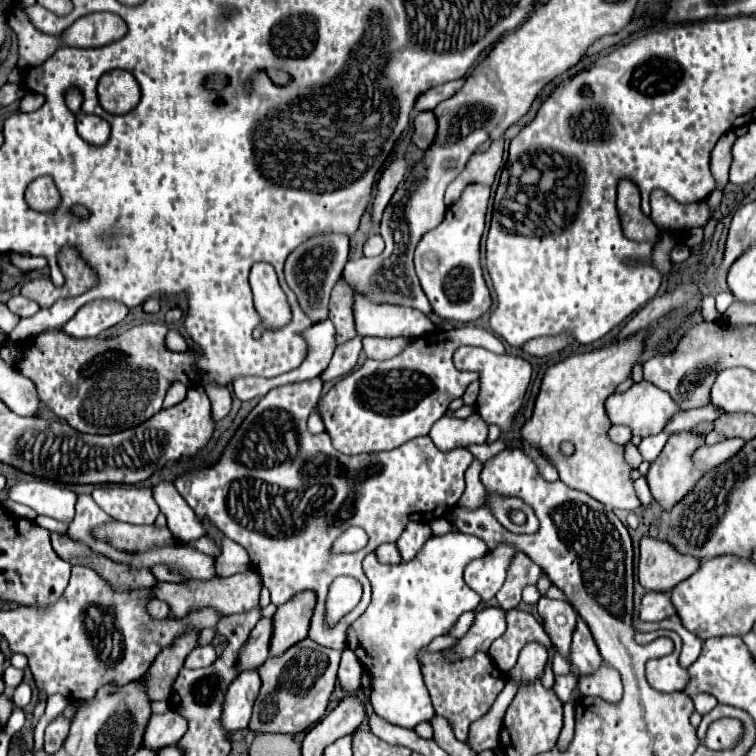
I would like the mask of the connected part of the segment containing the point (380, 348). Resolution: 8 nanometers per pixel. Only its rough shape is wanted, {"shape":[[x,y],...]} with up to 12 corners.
{"shape":[[408,337],[362,339],[368,359],[398,355]]}

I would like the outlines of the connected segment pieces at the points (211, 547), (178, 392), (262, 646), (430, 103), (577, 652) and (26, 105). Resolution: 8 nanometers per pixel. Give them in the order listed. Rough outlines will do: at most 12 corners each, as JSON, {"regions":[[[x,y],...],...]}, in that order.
{"regions":[[[208,537],[190,541],[188,545],[196,547],[198,551],[216,557],[220,549]],[[184,383],[168,387],[164,407],[172,407],[186,397]],[[272,617],[260,619],[240,649],[240,671],[270,655]],[[466,77],[424,91],[416,111],[432,111],[440,101],[460,91]],[[578,617],[572,663],[580,675],[594,675],[604,659]],[[26,93],[20,101],[20,111],[36,111],[44,97]]]}

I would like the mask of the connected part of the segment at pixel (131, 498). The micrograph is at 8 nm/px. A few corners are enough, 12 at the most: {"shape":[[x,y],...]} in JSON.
{"shape":[[96,487],[92,499],[116,521],[152,525],[150,487]]}

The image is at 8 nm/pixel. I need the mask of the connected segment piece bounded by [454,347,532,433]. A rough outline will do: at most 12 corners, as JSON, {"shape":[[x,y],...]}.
{"shape":[[460,347],[454,365],[478,371],[476,411],[502,433],[514,427],[532,365]]}

